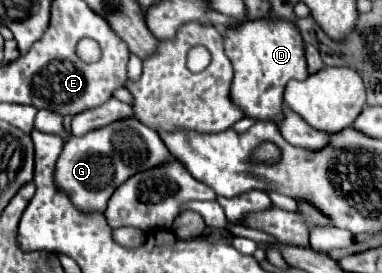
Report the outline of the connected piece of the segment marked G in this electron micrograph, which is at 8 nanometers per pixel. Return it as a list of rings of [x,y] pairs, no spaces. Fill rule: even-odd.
[[[135,118],[97,128],[85,136],[71,136],[55,166],[55,186],[69,196],[73,206],[81,212],[103,212],[111,194],[127,182],[133,174],[157,168],[171,160],[171,152],[155,130]]]

